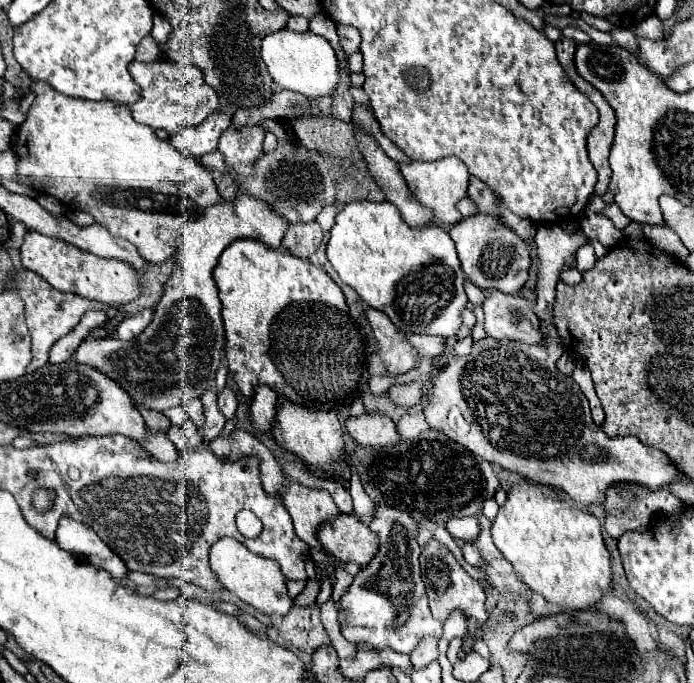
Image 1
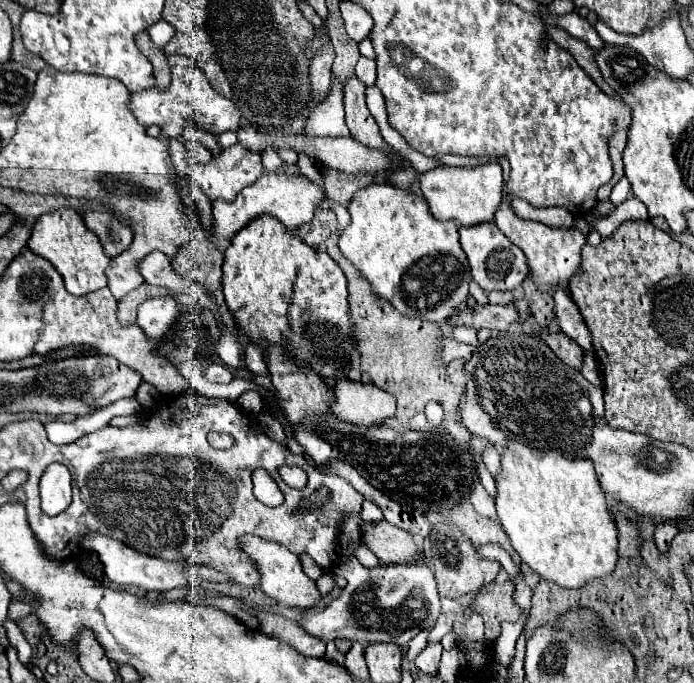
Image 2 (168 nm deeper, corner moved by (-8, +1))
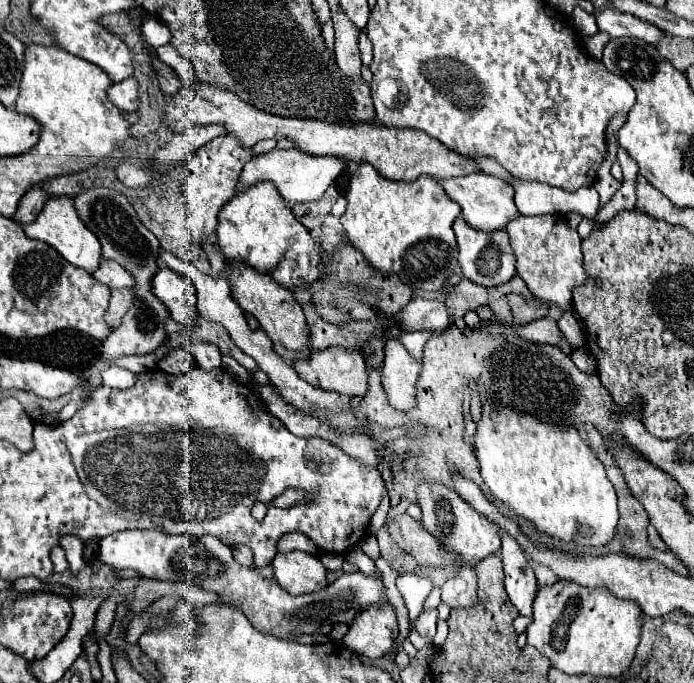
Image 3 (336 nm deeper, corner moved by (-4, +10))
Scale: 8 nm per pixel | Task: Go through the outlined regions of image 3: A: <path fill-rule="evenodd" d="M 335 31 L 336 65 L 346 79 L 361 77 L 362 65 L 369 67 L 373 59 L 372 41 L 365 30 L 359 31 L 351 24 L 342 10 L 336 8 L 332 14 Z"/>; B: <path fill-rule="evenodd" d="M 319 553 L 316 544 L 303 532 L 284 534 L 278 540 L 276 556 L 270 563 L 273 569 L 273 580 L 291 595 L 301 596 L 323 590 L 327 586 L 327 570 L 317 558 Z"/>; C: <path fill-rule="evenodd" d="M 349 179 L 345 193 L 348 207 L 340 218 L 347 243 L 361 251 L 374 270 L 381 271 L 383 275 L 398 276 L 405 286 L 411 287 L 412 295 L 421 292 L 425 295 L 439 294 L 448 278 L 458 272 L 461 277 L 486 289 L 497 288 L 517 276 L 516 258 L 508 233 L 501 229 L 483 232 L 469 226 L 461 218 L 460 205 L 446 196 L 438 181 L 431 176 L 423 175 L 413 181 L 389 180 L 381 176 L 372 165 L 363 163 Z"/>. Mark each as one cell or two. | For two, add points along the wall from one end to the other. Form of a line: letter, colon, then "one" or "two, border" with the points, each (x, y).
A: two, border (359, 31), (357, 46), (363, 63)
B: two, border (277, 553), (284, 550), (297, 549), (316, 556)
C: two, border (460, 217), (458, 216), (451, 225), (457, 246), (458, 271)

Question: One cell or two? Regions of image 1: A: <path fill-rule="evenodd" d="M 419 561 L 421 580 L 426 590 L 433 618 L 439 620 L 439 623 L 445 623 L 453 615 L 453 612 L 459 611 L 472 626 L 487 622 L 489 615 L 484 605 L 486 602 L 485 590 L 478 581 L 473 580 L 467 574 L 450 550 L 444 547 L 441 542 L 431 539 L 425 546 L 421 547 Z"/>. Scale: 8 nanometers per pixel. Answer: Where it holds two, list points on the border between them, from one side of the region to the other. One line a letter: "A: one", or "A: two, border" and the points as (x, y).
A: one

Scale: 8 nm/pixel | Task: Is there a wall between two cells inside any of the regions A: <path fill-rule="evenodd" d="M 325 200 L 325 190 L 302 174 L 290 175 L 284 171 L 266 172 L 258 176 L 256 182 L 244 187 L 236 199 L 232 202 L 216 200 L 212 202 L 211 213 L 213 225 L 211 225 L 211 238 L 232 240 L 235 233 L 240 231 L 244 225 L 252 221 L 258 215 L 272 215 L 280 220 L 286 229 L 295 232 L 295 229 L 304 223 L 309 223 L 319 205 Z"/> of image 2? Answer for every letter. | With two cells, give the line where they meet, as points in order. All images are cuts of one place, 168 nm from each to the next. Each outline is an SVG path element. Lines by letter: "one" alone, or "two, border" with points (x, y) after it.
A: one

